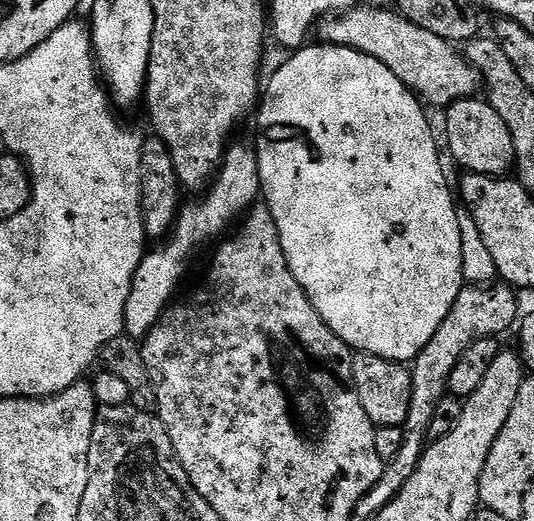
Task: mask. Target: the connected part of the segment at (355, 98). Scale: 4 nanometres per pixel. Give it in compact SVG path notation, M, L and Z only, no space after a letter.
M306 44L286 56L289 58L274 71L273 78L270 81L268 78L264 86L263 100L255 113L257 125L261 128L261 134L255 140L261 197L275 219L283 255L295 279L309 296L310 303L325 320L325 325L331 327L331 331L335 331L335 335L339 335L339 339L343 339L343 343L347 343L357 353L370 353L398 363L412 363L421 354L423 347L431 343L431 335L439 331L443 319L447 319L451 307L455 307L455 299L459 299L461 290L467 285L463 271L463 235L461 217L457 213L458 202L454 190L453 193L449 190L449 181L441 166L441 153L437 150L433 129L421 110L423 105L417 94L408 89L383 62L371 55L342 45L313 44Z

